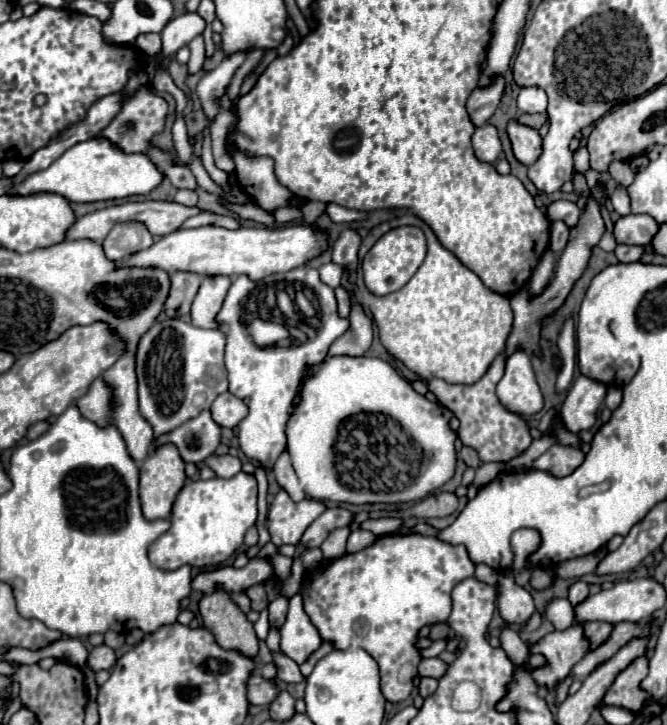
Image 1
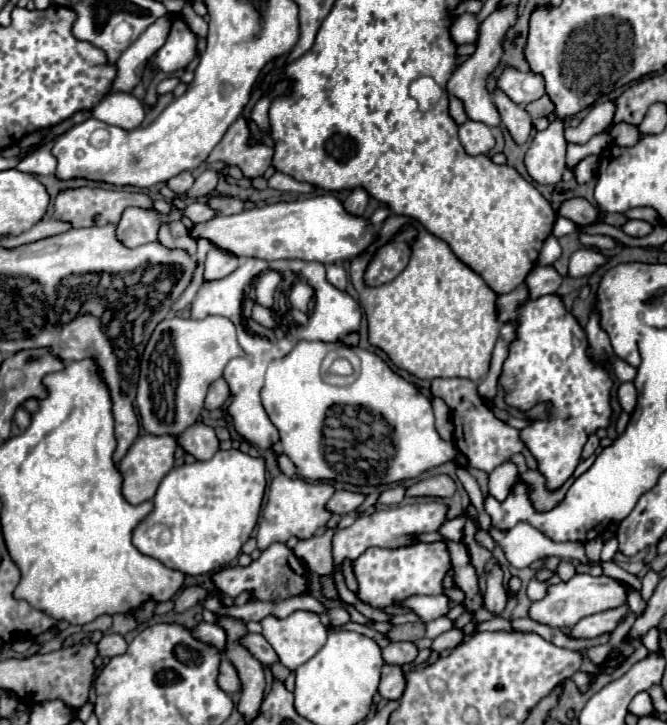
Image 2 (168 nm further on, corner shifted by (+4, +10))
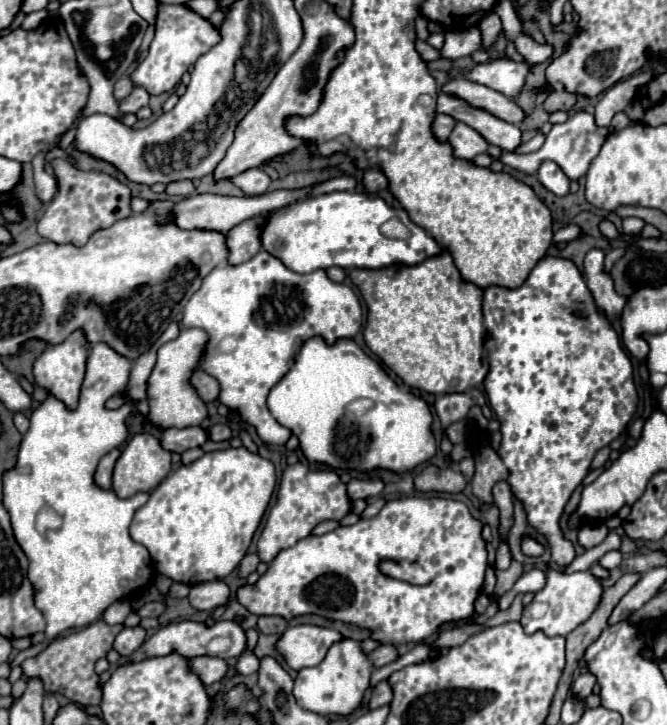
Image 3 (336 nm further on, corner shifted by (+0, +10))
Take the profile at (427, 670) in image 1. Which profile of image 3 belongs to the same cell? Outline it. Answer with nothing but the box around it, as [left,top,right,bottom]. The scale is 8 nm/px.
[369,644,397,668]

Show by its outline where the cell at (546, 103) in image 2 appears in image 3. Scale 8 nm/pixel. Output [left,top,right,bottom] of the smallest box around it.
[543,86,577,112]

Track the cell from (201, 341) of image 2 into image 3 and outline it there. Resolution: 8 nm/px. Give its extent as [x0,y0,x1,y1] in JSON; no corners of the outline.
[149,328,207,428]

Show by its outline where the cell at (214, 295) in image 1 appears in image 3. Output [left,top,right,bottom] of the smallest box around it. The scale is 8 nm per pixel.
[227,214,269,264]

